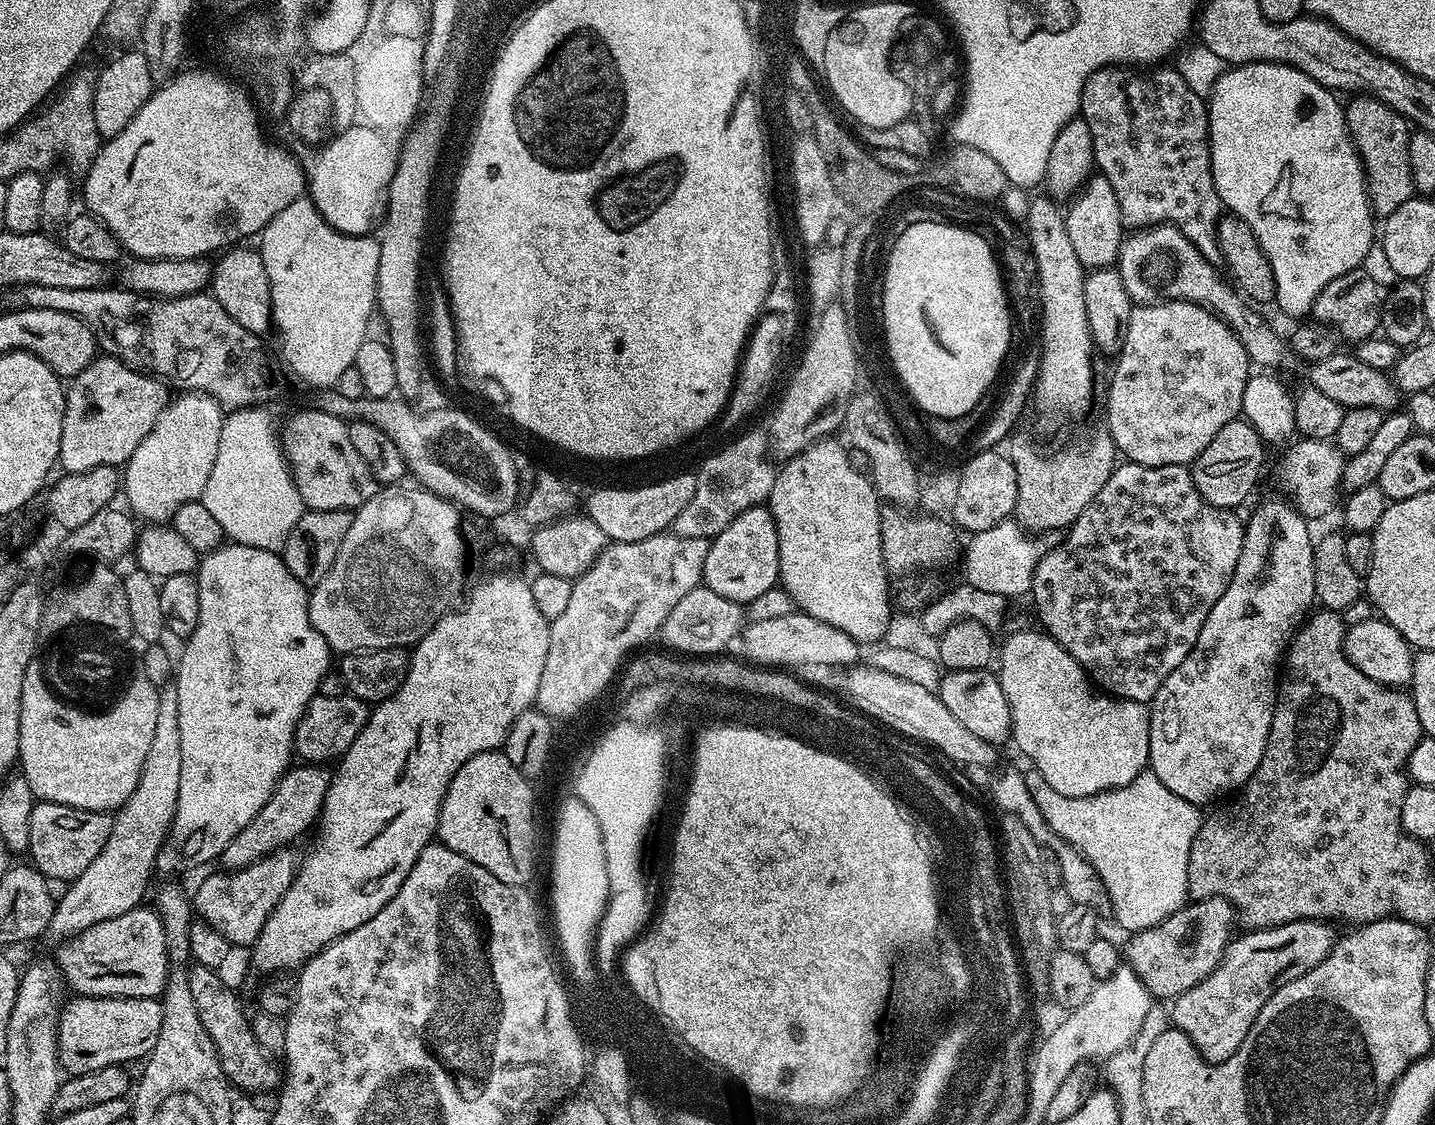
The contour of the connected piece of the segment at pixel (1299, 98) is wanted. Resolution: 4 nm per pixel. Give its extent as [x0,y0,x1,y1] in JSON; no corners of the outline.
[1207,64,1374,317]

